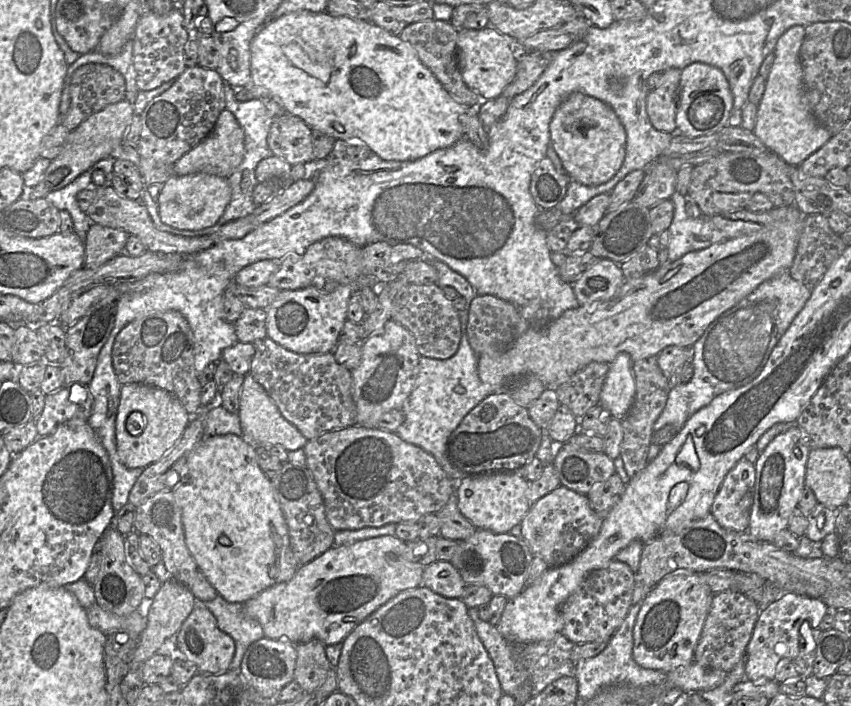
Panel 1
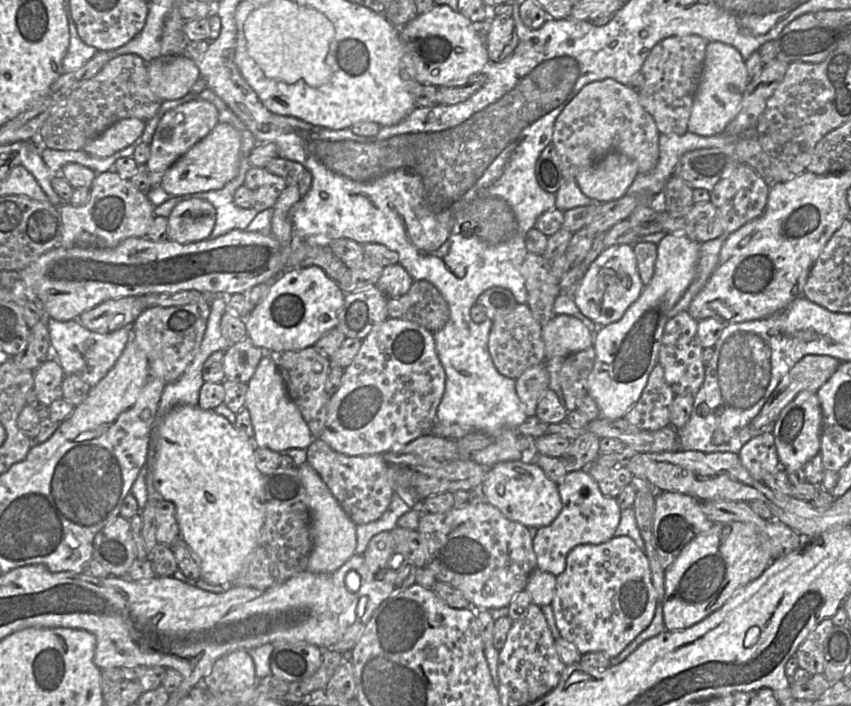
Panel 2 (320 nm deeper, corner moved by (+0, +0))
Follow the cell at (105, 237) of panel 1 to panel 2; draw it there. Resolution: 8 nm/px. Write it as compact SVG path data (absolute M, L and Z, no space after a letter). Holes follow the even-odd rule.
M192 100L168 110L159 120L150 147L150 157L145 163L150 176L150 189L161 184L166 171L194 144L206 137L219 123L217 108L206 100Z

